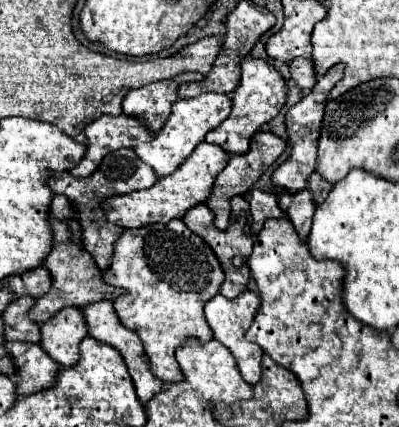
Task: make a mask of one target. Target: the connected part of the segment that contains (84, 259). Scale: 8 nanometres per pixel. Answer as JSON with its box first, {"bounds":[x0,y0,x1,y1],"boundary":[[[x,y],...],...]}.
{"bounds":[28,195,124,323],"boundary":[[[54,195],[50,219],[52,219],[52,231],[54,231],[54,247],[52,247],[50,255],[46,257],[44,265],[48,271],[52,271],[52,289],[50,289],[50,293],[42,295],[28,313],[30,319],[36,323],[46,323],[64,307],[82,309],[90,303],[104,301],[104,299],[116,299],[124,293],[122,289],[116,289],[116,287],[110,287],[108,283],[104,283],[102,271],[98,269],[94,257],[86,251],[84,243],[80,241],[82,227],[80,227],[80,219],[76,215],[76,209],[64,195]]]}

